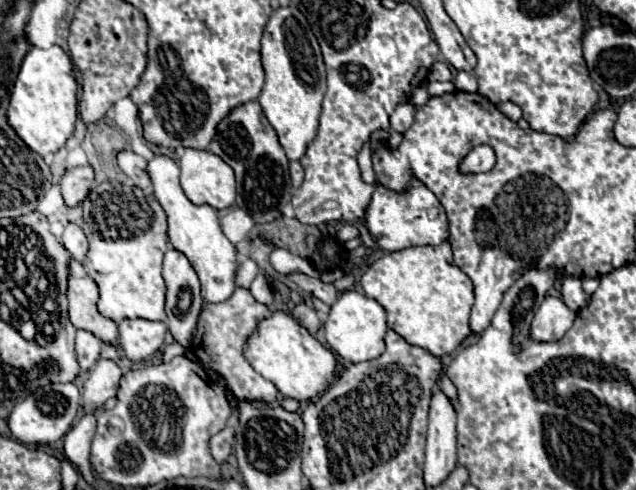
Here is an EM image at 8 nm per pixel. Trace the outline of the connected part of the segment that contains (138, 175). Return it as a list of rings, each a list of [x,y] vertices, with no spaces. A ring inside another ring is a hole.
[[[121,151],[117,155],[119,167],[123,169],[123,173],[127,177],[131,177],[135,181],[137,187],[141,189],[149,189],[151,187],[151,177],[147,177],[147,159],[133,153],[133,151]]]

